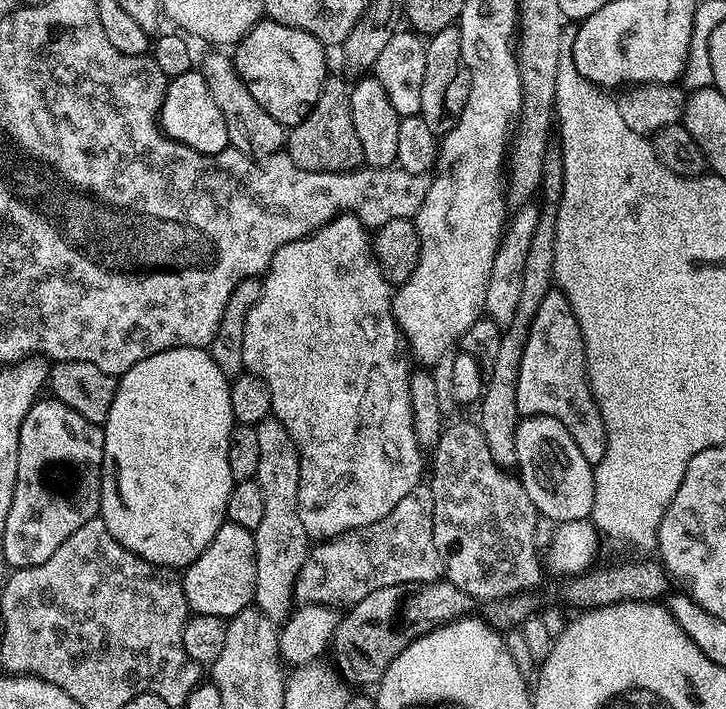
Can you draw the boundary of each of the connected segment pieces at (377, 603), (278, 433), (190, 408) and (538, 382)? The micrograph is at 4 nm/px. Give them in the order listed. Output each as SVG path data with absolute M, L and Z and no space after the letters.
M444 578L429 584L382 586L382 590L366 594L362 602L351 605L339 617L330 645L331 651L336 651L335 667L349 685L379 685L390 662L398 658L398 654L402 654L402 650L406 650L410 642L414 642L422 634L449 624L451 620L469 615L473 611L472 607L472 597Z
M275 418L255 425L258 434L258 470L256 485L262 490L262 522L254 530L256 538L255 607L262 609L274 622L288 619L294 608L296 579L310 551L310 537L298 518L298 482L300 454L286 426Z
M171 348L162 354L154 354L150 358L142 358L130 370L126 370L123 376L119 377L114 394L114 402L110 406L110 414L102 426L104 430L104 470L100 474L100 511L99 519L106 522L106 530L114 534L126 550L138 554L146 562L157 564L159 568L171 568L183 570L189 564L193 564L214 542L214 534L226 523L228 515L228 499L232 493L234 483L230 474L230 434L234 427L232 411L230 410L230 380L218 370L218 362L214 362L211 351L202 348Z
M551 290L546 294L529 327L525 349L522 351L521 366L518 370L517 410L521 417L558 418L558 422L562 422L562 426L570 430L570 438L574 438L574 446L582 450L582 458L586 458L586 462L592 465L602 462L602 454L606 454L606 426L602 422L598 402L594 398L588 381L588 363L582 330L570 310L570 302L558 290Z

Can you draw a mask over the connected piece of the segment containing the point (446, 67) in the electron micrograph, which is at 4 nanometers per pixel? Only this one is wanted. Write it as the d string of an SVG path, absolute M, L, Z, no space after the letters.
M456 24L446 26L446 30L438 30L427 37L426 78L422 78L422 106L420 117L434 130L438 138L442 138L458 122L462 110L466 106L466 98L470 94L470 70L464 65L462 58L462 38Z

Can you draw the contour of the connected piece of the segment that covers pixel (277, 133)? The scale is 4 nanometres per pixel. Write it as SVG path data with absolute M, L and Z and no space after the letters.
M212 50L212 53L204 60L202 71L206 78L206 86L210 86L210 94L214 94L214 102L218 102L218 110L222 110L222 118L226 118L226 130L228 131L228 143L231 147L246 153L254 160L265 160L281 151L286 144L286 129L279 124L258 102L254 102L250 90L242 82L242 78L236 73L236 65L233 57L228 56L224 50Z

